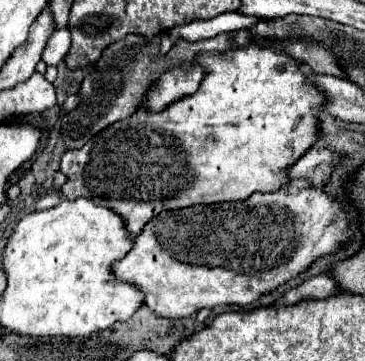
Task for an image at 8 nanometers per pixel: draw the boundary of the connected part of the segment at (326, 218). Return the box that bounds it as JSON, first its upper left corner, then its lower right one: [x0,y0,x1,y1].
[113,180,349,318]

